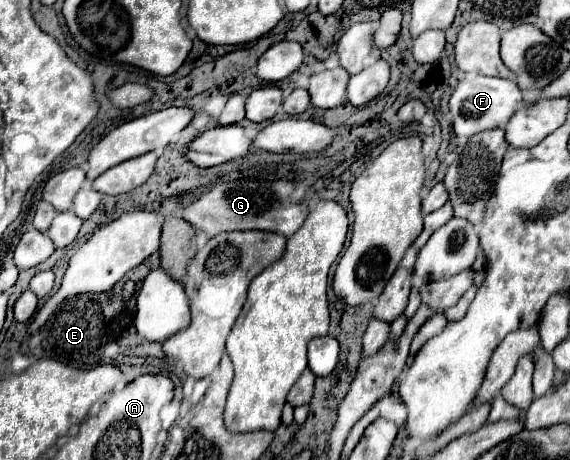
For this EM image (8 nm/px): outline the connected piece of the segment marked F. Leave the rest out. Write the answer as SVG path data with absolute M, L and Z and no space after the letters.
M466 77L458 83L450 97L450 113L454 117L452 127L456 135L470 137L474 133L480 133L484 129L492 127L504 127L512 113L522 105L522 91L512 79L500 79L500 77Z

